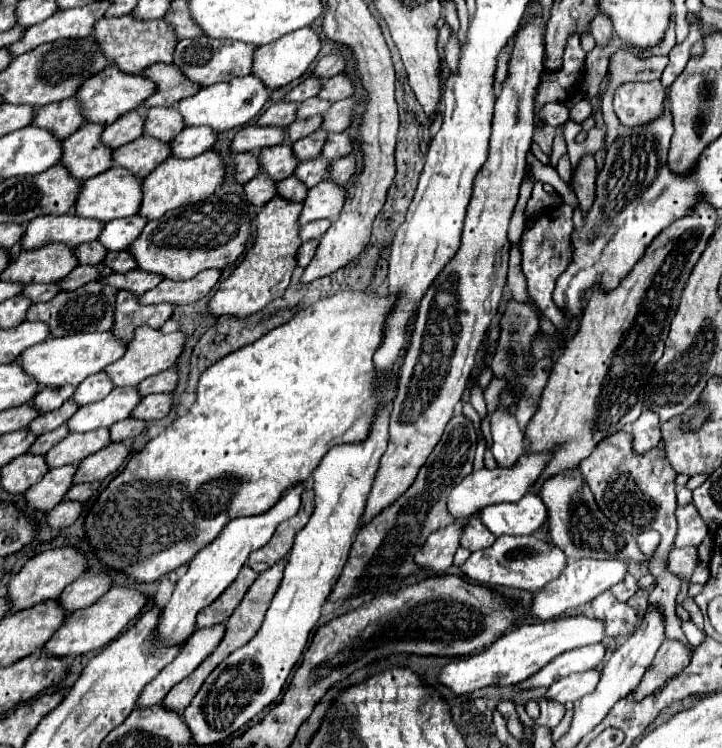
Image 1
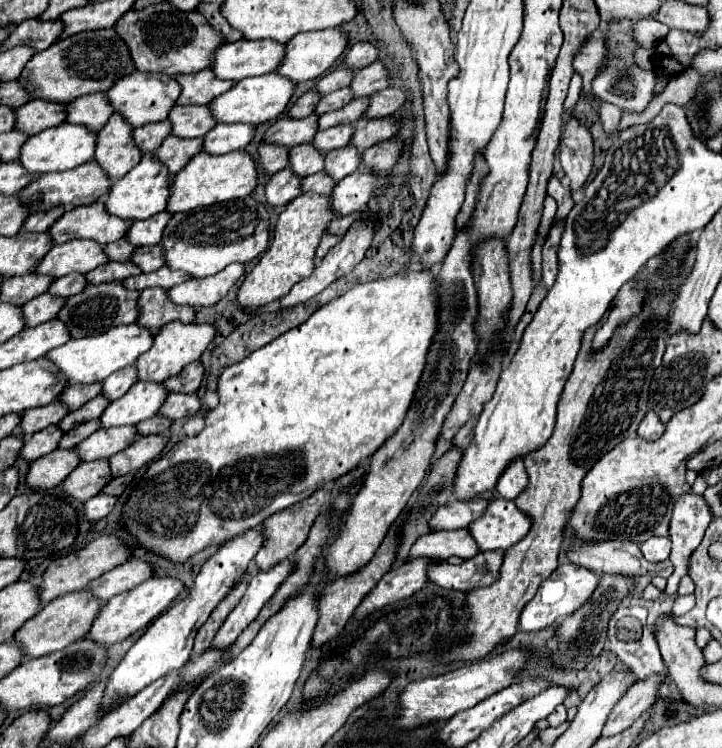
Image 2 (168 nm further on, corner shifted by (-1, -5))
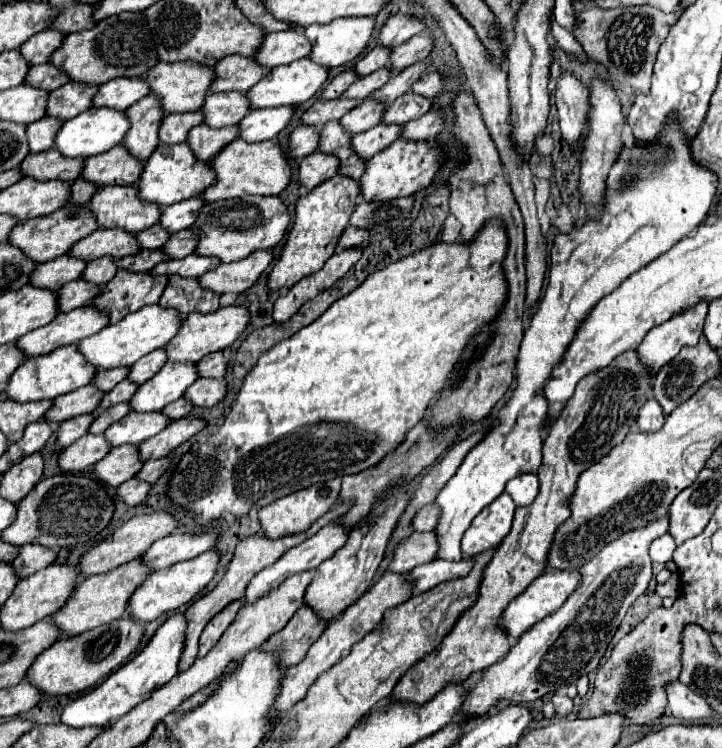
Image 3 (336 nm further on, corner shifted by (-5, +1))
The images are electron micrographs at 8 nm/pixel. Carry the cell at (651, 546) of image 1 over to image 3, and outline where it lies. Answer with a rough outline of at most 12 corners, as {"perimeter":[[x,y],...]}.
{"perimeter":[[670,532],[650,544],[650,558],[656,564],[672,560],[676,550]]}

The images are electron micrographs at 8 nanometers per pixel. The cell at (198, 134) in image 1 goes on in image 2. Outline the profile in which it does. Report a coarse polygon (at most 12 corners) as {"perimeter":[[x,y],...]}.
{"perimeter":[[218,124],[204,136],[204,152],[244,150],[254,126]]}

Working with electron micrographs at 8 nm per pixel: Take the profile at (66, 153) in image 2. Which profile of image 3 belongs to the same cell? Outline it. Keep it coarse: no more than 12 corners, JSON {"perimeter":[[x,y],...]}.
{"perimeter":[[90,108],[60,126],[54,148],[88,158],[120,144],[124,112]]}

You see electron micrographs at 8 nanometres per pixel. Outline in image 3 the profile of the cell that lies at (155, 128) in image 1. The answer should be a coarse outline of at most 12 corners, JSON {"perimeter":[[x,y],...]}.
{"perimeter":[[242,92],[208,94],[200,112],[210,128],[248,114]]}

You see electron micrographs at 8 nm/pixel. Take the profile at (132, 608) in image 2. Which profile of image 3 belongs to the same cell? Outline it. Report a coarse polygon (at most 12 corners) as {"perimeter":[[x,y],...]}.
{"perimeter":[[208,550],[150,574],[126,618],[152,622],[188,604],[218,570]]}

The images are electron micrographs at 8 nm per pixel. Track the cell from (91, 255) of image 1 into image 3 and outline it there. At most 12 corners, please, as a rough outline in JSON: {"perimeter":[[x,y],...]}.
{"perimeter":[[164,228],[138,232],[136,240],[142,250],[158,250],[170,234]]}

